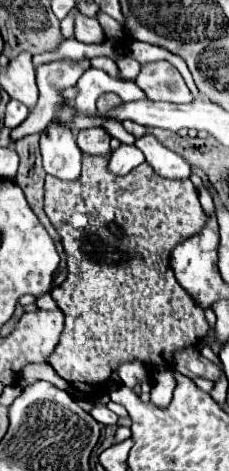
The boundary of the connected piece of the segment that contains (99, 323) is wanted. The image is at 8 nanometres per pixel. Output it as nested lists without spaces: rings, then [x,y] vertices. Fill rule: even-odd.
[[[84,155],[82,157],[82,173],[76,181],[62,181],[62,179],[56,179],[52,175],[46,175],[46,193],[44,193],[44,213],[48,215],[50,223],[56,227],[60,239],[62,239],[62,245],[64,245],[64,253],[66,253],[66,267],[68,267],[68,277],[62,285],[54,287],[52,289],[52,299],[56,301],[58,309],[64,313],[64,331],[60,335],[60,341],[52,353],[52,357],[46,359],[46,363],[62,377],[66,379],[68,383],[74,385],[74,389],[90,399],[96,399],[112,389],[118,387],[118,373],[116,373],[116,367],[122,363],[122,361],[142,361],[144,365],[152,367],[152,369],[166,369],[170,367],[170,355],[176,351],[176,349],[186,349],[186,347],[194,347],[198,345],[206,331],[208,331],[208,321],[202,313],[202,309],[190,299],[190,295],[176,283],[174,279],[174,273],[170,269],[170,253],[172,249],[182,243],[184,239],[196,235],[202,225],[204,225],[204,211],[200,207],[200,201],[198,201],[198,193],[196,193],[196,187],[192,185],[190,179],[166,179],[166,177],[160,177],[154,173],[154,169],[148,165],[148,163],[142,163],[138,165],[136,169],[132,169],[128,175],[120,177],[120,175],[114,175],[110,173],[108,169],[108,161],[110,157],[90,157],[90,155]],[[70,221],[88,221],[84,229],[74,229],[70,225]]]

